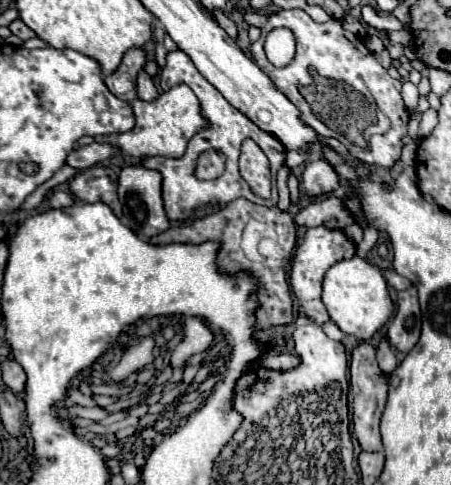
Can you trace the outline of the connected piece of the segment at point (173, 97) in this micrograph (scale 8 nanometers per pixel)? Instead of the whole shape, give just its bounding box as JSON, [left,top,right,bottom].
[96,85,208,159]

